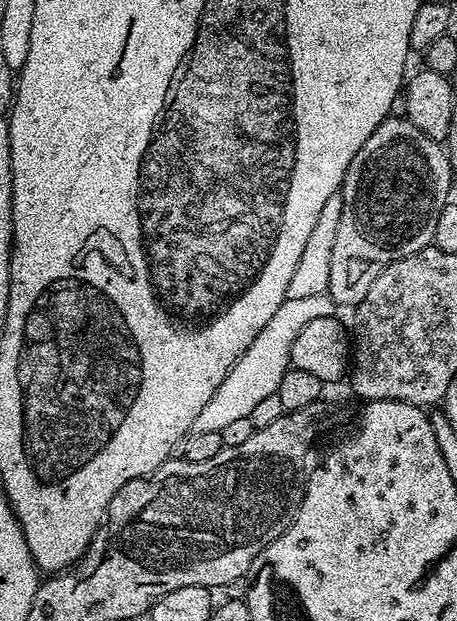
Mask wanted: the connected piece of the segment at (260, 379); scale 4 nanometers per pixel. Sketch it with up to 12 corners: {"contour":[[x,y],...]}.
{"contour":[[327,293],[285,297],[230,367],[192,432],[221,433],[278,391],[290,347]]}

